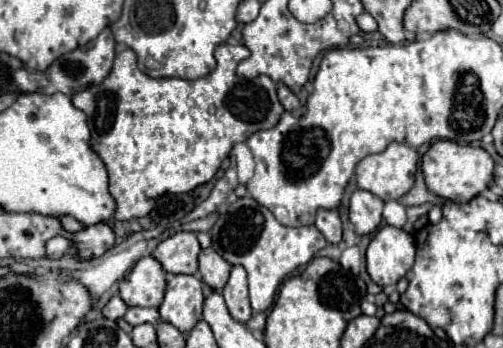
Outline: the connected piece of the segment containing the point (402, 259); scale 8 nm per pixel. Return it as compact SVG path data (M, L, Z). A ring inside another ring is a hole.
M385 224L367 246L367 272L379 286L397 284L415 260L415 240L407 230Z

